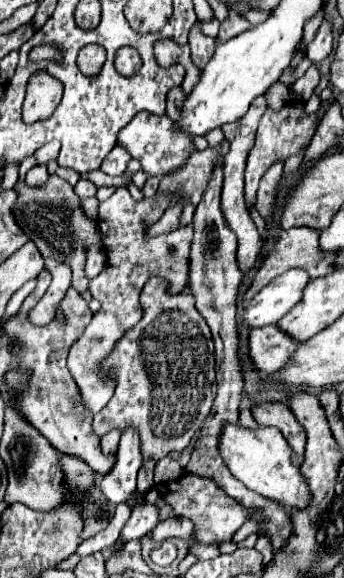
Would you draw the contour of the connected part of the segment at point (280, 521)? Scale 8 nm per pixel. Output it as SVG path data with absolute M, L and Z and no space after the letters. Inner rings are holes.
M218 165L212 173L212 179L208 183L208 189L204 191L204 197L200 201L200 205L196 207L194 213L194 239L192 239L192 247L190 247L190 273L188 273L188 287L208 287L208 295L194 295L196 299L196 309L198 313L206 319L212 337L214 337L214 345L216 345L216 401L210 409L210 415L206 417L202 429L200 429L200 437L194 445L192 457L188 461L188 465L184 467L184 473L194 473L194 475L206 475L216 479L218 485L224 487L224 491L230 493L230 497L238 499L242 505L246 507L254 507L256 513L254 515L262 515L264 523L260 527L260 533L270 537L274 551L280 549L280 545L284 545L286 537L290 537L290 519L288 519L288 511L282 509L276 501L266 501L264 497L260 497L258 493L252 493L250 489L246 489L246 485L242 481L238 481L228 467L224 465L218 449L216 449L216 441L220 437L220 429L224 427L224 423L236 423L238 421L238 413L240 413L240 391L244 387L244 377L242 377L242 359L240 359L240 333L238 333L238 323L236 323L236 297L238 297L238 287L242 281L242 273L236 265L236 237L234 233L228 229L228 225L222 219L220 213L220 189L222 189L222 165Z

